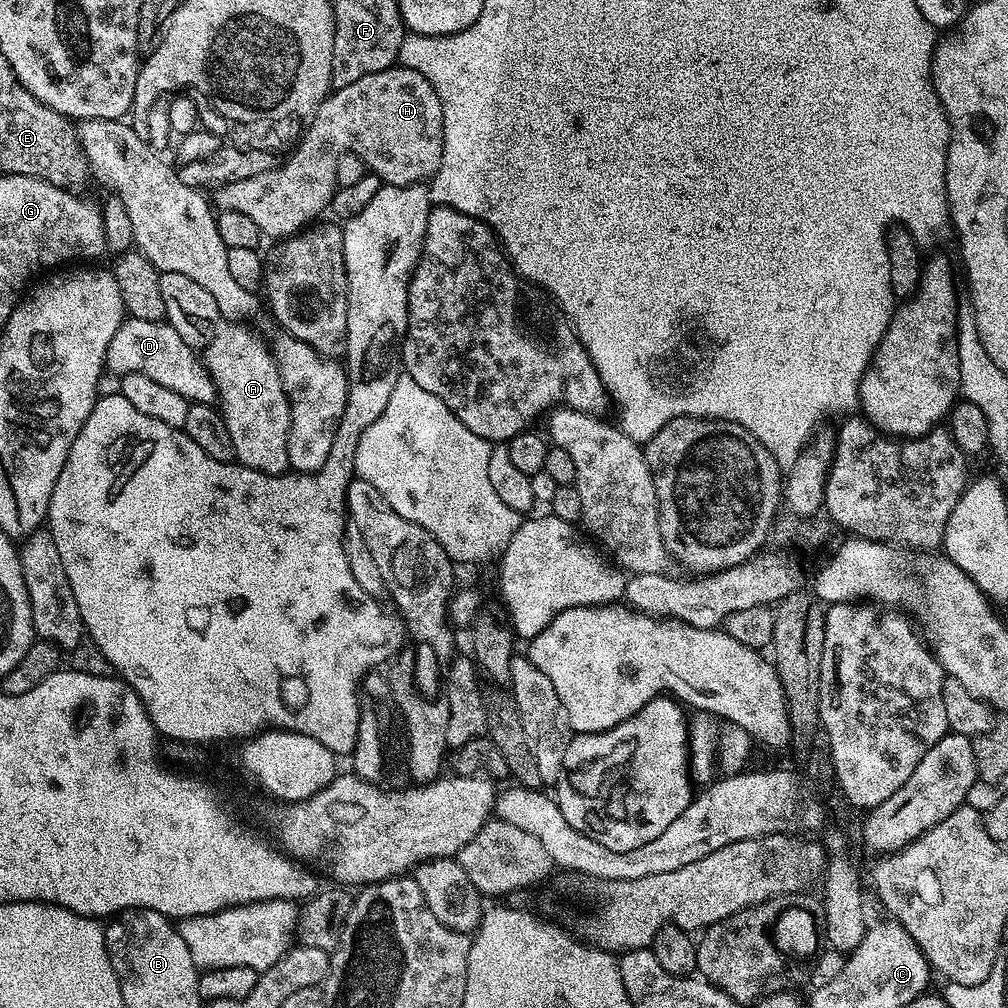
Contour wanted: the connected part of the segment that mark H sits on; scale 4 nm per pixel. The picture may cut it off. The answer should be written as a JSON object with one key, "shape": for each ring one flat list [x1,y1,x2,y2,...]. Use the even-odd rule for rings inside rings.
{"shape":[[403,66,378,70,378,74,366,74,366,78,350,82,350,86,335,89,321,102,314,118,308,121,304,135,292,149,291,156,262,174,248,175,241,180,231,180,228,184,219,185,214,192,214,204,219,211,236,210,246,214,265,237,289,238,311,225,315,221,312,219,329,207,337,190,338,158,343,152,353,152,362,157,365,165,384,184,393,184,395,187,424,184,431,181,442,162,443,133,442,102,425,76,418,74,418,70]]}

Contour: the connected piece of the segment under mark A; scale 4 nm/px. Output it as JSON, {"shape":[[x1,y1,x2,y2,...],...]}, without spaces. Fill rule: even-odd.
{"shape":[[240,322,225,323,214,334,208,347,203,349,202,359,206,370,212,375,218,407,226,422,226,430,230,430,230,438,234,441,236,460,262,474,282,476,289,471,288,435,292,425,292,411,288,405,288,396,284,393,276,357,272,355,267,343,263,344,250,329,244,327,248,326]]}

